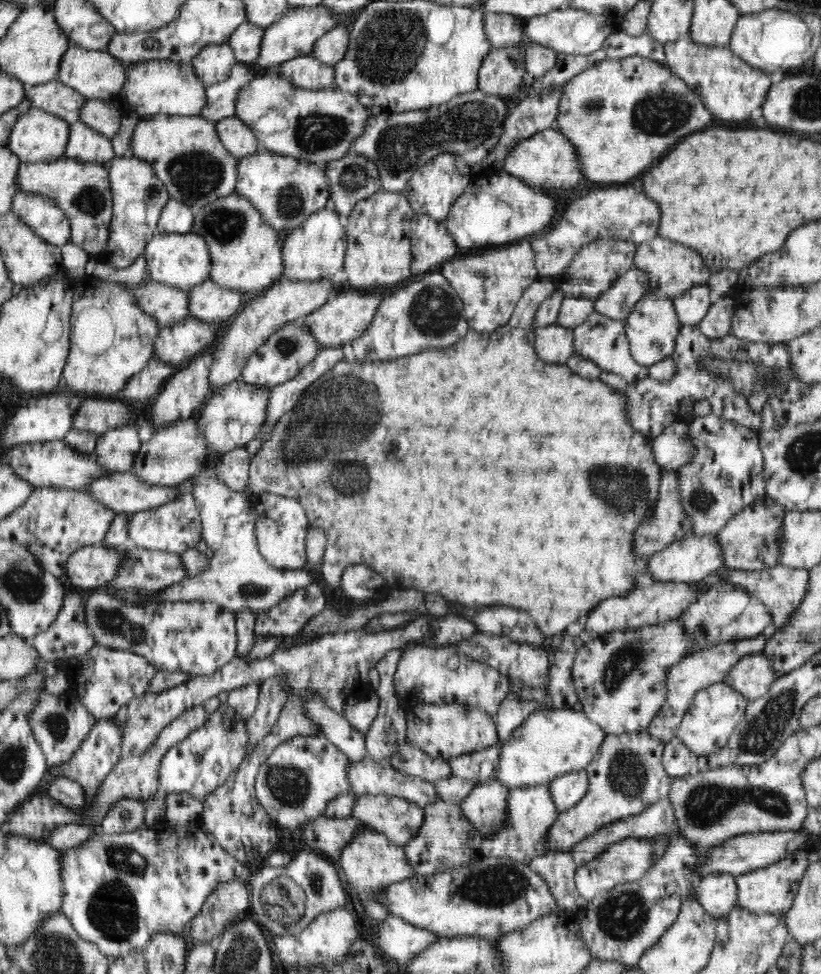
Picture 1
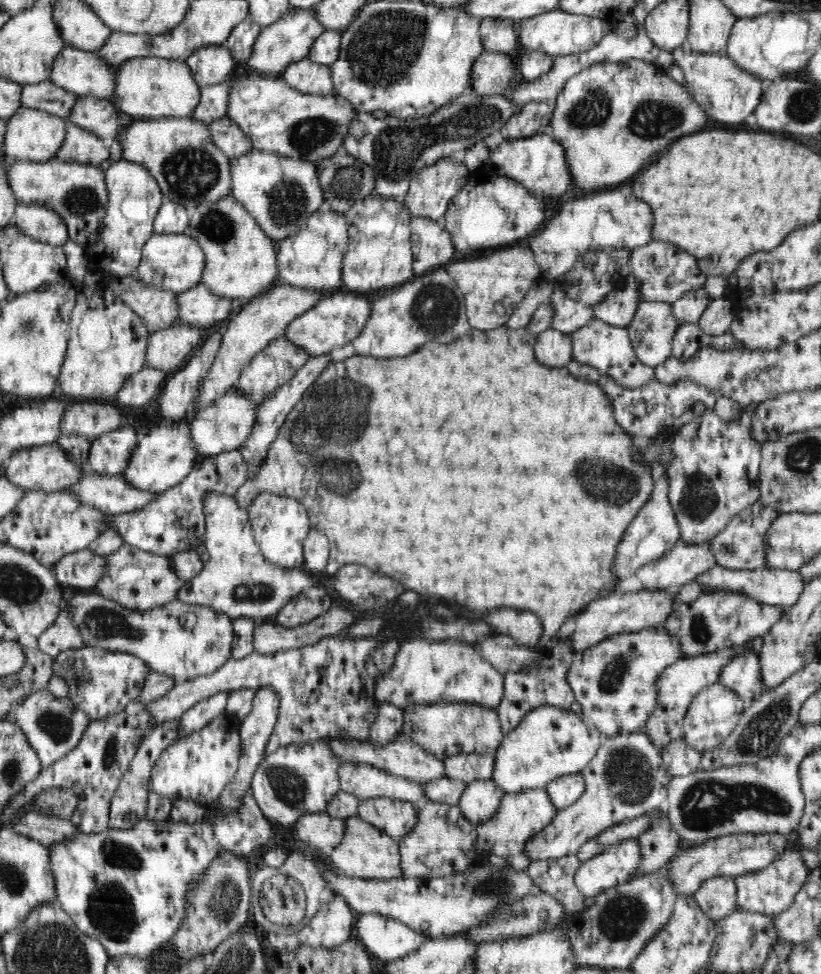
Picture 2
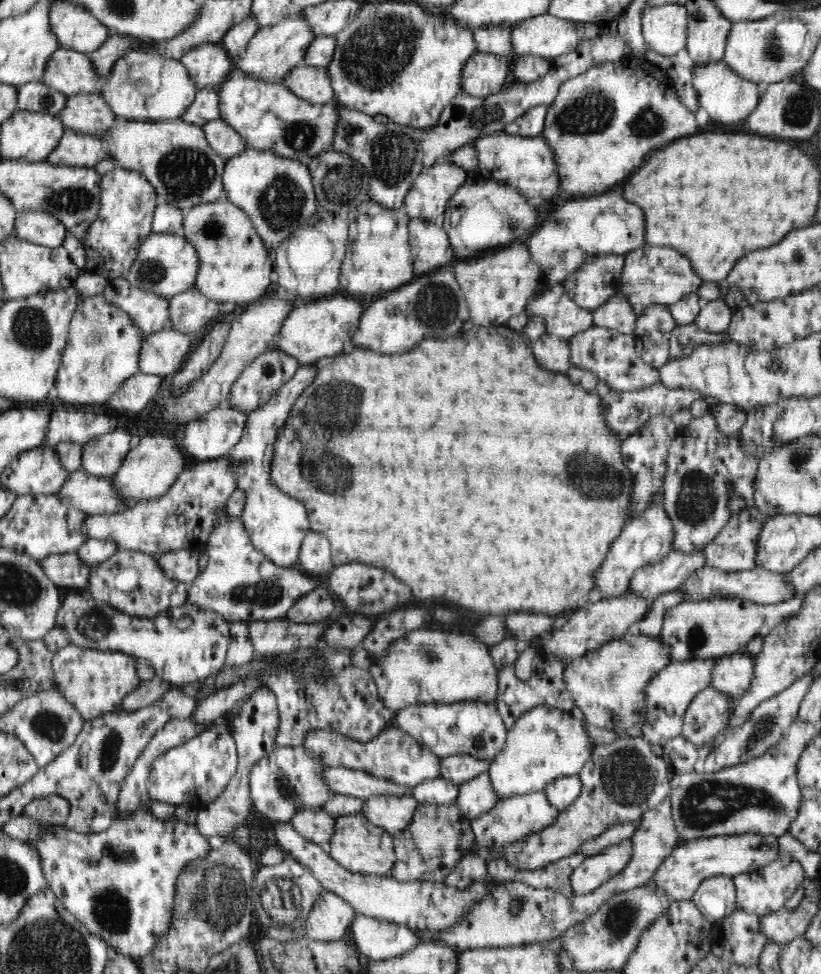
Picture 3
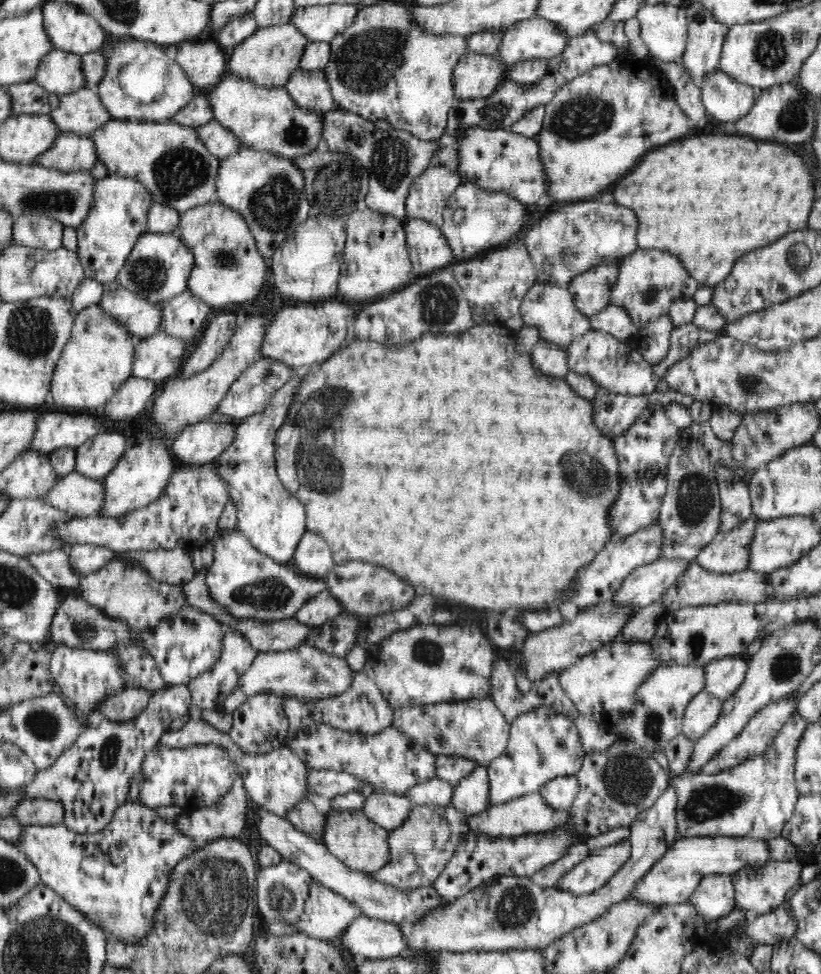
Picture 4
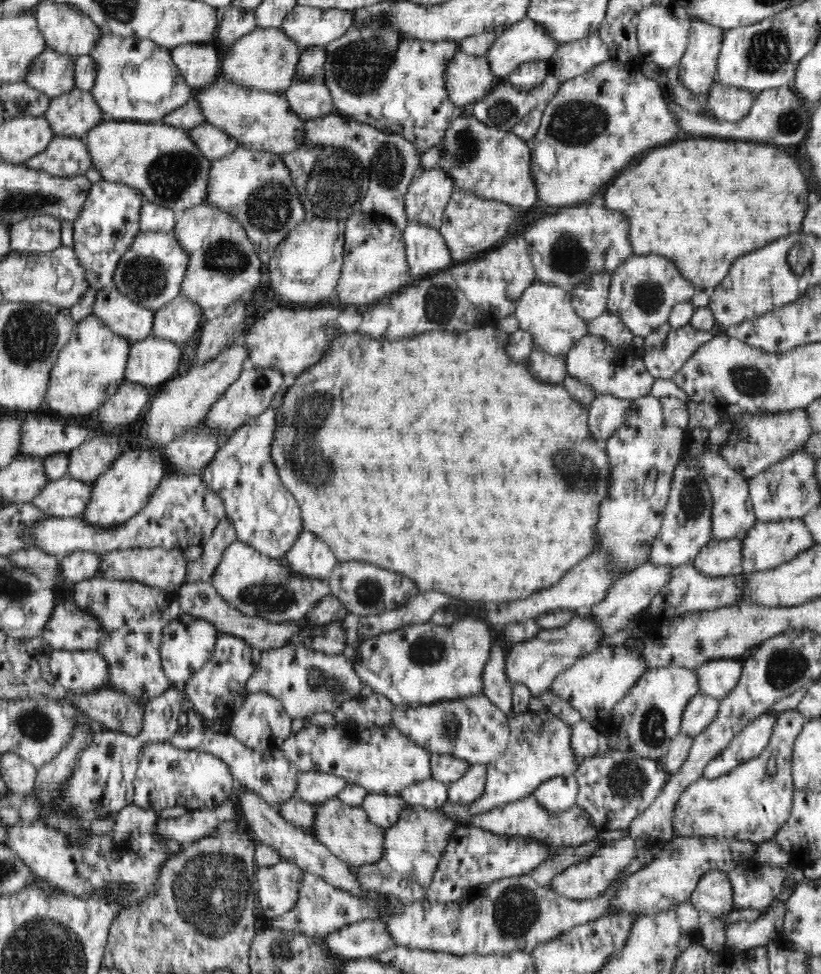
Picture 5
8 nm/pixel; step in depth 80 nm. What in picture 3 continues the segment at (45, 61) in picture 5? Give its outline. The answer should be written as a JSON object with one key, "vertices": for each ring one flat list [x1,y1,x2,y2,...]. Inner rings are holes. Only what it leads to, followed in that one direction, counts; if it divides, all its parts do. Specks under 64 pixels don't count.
{"vertices":[[60,47,45,65,42,82,68,98,77,93,100,94,106,79,93,68,87,54]]}

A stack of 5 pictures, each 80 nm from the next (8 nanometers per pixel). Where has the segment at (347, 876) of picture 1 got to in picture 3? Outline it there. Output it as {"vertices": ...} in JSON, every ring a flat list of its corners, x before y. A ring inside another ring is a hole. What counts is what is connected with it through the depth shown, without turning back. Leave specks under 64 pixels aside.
{"vertices":[[362,812,337,817,333,825,332,840,328,846,331,857,340,866,364,875,386,876,396,862,393,835,372,824]]}

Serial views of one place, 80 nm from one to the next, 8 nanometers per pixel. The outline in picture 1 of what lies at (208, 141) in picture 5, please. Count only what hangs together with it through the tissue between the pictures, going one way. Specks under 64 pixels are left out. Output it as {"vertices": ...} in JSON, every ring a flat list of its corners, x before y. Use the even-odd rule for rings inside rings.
{"vertices":[[236,116,219,120,216,123,216,133,230,154,237,159,261,151,254,132]]}

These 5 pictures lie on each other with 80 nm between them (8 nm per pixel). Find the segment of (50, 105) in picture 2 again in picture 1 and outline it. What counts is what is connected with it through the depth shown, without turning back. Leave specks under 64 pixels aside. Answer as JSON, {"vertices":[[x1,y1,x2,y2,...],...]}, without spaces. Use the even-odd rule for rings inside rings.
{"vertices":[[58,79,46,84,27,86,25,97,26,100,31,101,31,107,59,116,68,122,68,124,78,121,78,116,80,116,81,109,86,102,86,99,78,91,73,91,72,88,58,82]]}

